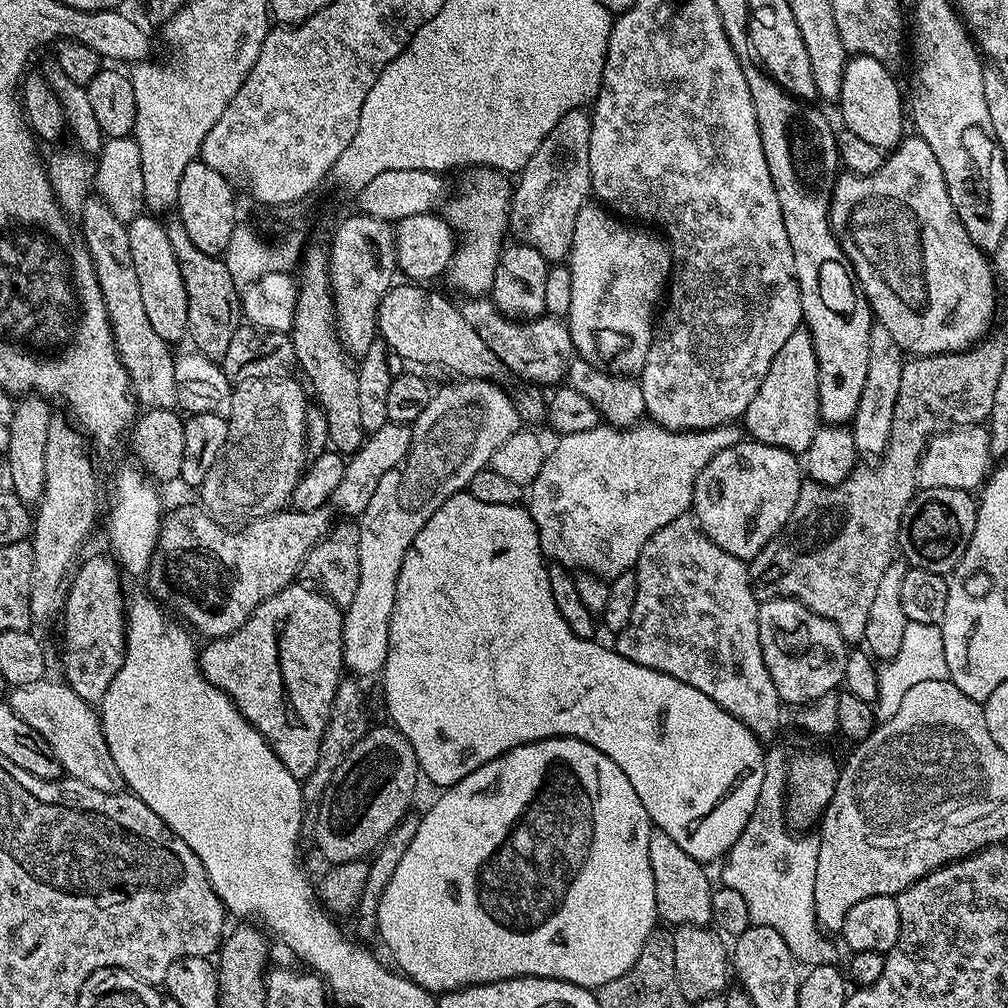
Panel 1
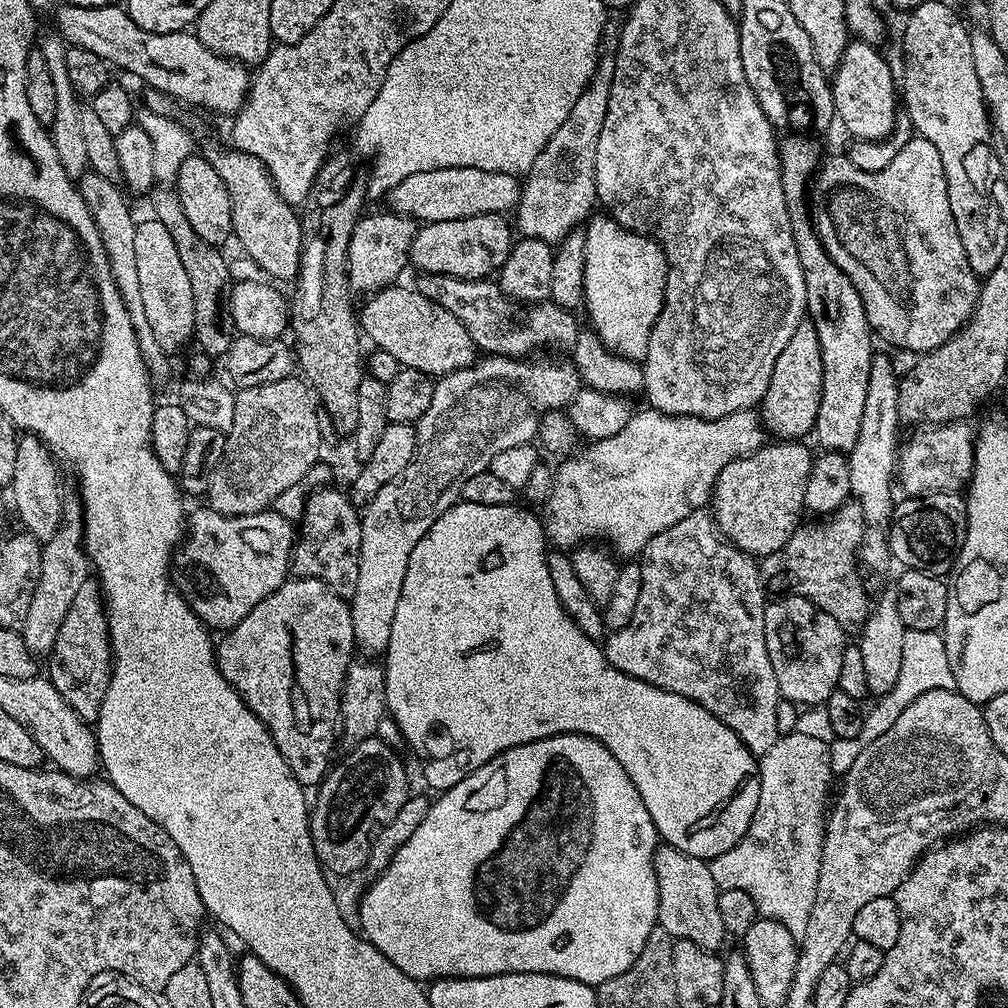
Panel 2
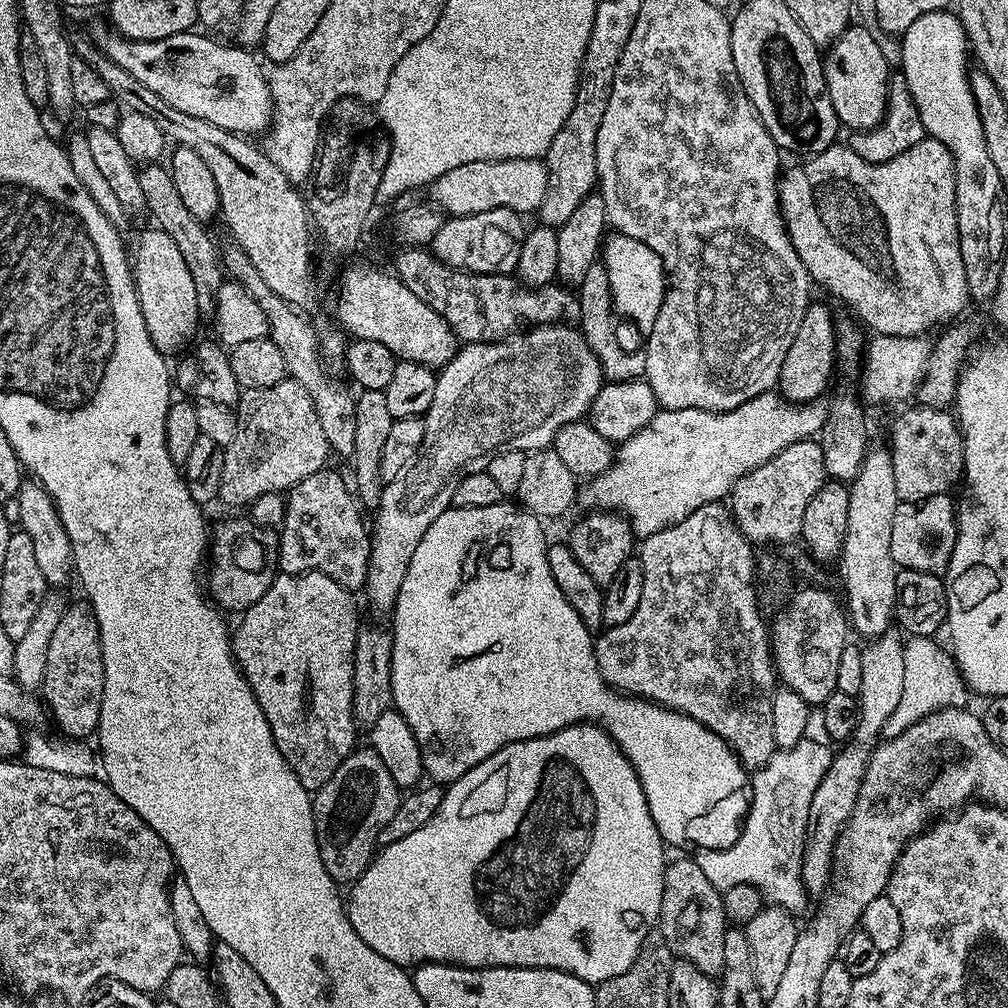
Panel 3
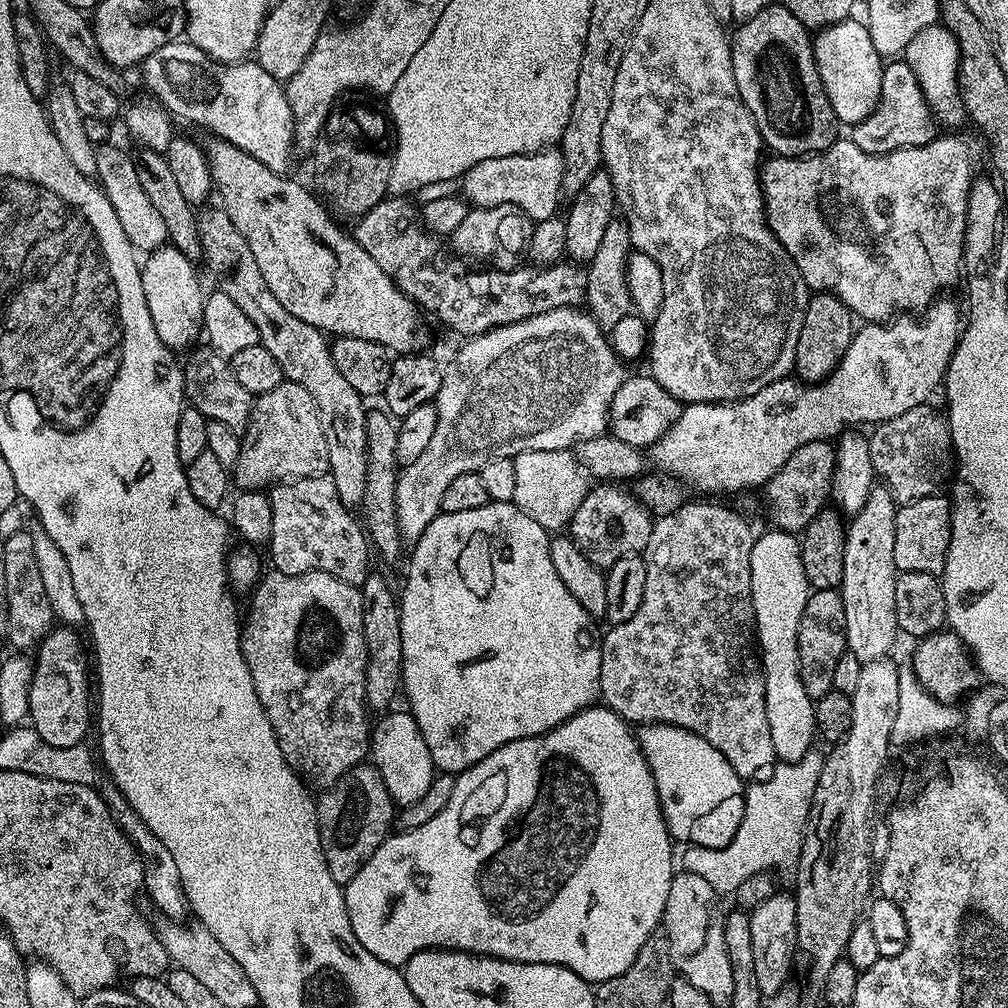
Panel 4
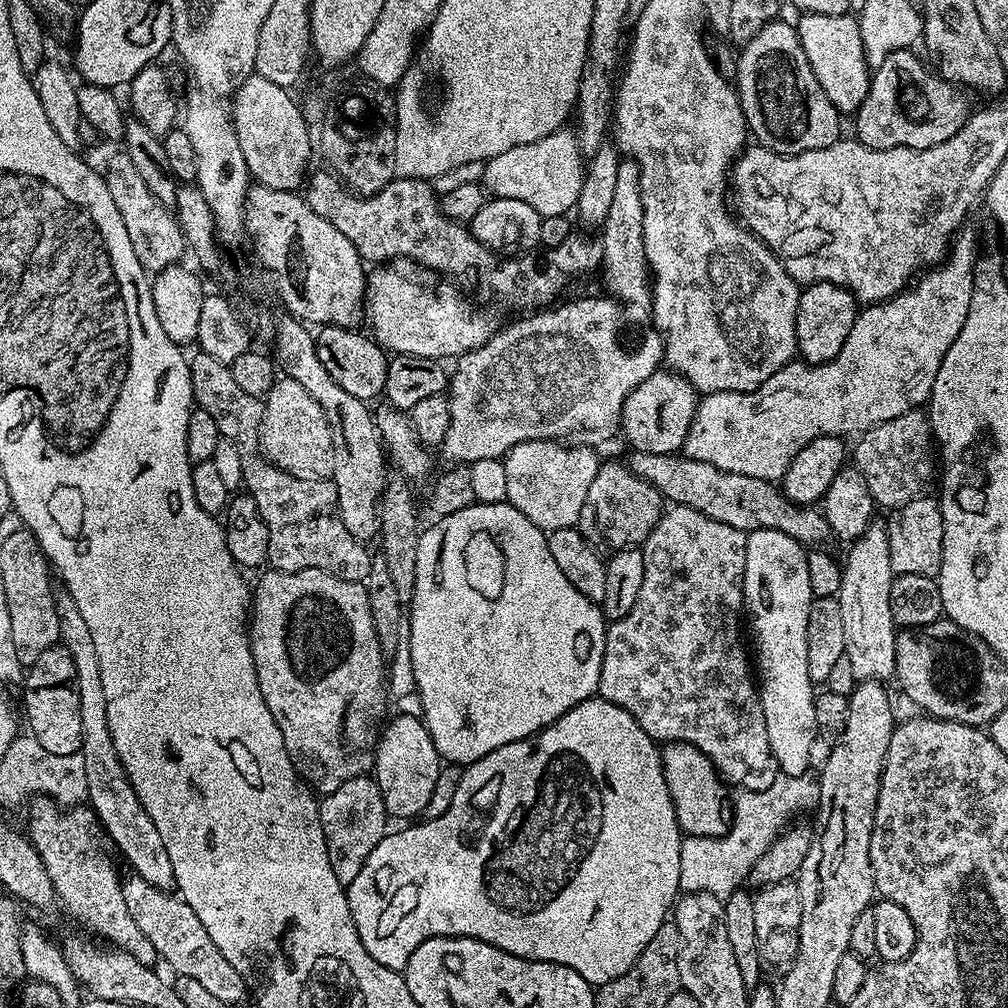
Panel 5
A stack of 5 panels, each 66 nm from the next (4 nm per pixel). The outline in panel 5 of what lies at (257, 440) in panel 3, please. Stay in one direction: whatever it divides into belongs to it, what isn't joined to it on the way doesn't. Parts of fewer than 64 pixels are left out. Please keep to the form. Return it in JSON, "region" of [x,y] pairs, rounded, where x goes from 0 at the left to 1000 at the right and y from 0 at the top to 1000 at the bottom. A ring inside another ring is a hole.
{"region":[[[275,376],[263,394],[262,414],[258,420],[258,447],[267,460],[287,471],[324,476],[331,466],[331,438],[323,411],[296,379]]]}

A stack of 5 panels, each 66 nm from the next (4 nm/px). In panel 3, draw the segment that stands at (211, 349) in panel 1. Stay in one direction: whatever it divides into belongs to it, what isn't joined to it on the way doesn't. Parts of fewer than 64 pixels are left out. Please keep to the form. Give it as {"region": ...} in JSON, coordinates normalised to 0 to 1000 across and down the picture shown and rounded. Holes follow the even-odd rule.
{"region":[[[152,161],[138,168],[141,188],[145,196],[145,207],[156,218],[157,226],[163,229],[173,238],[173,241],[181,250],[181,257],[188,268],[188,273],[195,285],[195,298],[199,314],[206,315],[214,309],[214,293],[218,283],[223,281],[224,270],[220,265],[219,247],[214,247],[210,234],[205,230],[203,219],[192,216],[188,208],[181,200],[177,188],[173,185],[173,177],[162,162]]]}

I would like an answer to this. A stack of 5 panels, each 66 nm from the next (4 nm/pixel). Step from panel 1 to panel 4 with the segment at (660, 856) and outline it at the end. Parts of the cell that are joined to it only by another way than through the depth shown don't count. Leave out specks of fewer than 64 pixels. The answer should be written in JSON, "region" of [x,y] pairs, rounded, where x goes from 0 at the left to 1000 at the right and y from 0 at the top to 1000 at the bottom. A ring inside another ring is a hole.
{"region":[[[675,863],[668,868],[665,875],[665,887],[661,887],[661,903],[657,914],[657,923],[663,929],[663,946],[667,949],[668,961],[685,978],[692,978],[700,990],[704,990],[707,998],[721,997],[728,986],[728,966],[724,963],[724,949],[720,946],[720,927],[718,926],[719,902],[714,902],[715,890],[700,875],[700,871],[692,871],[692,867]]]}

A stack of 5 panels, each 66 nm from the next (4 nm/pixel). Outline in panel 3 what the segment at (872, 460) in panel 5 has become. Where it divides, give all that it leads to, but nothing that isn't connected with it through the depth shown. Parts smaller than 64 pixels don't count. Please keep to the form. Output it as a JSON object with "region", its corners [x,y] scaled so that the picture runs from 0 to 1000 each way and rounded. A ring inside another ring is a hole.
{"region":[[[908,404],[899,406],[885,421],[887,482],[897,498],[943,489],[956,471],[956,435],[947,412],[936,405]]]}

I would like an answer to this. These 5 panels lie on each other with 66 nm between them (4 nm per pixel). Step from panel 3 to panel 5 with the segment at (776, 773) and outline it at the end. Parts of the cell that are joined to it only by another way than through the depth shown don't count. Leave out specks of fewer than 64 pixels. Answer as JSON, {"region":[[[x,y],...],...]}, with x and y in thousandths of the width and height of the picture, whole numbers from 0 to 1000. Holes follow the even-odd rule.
{"region":[[[771,769],[770,775],[760,784],[755,786],[735,785],[734,790],[728,794],[726,802],[726,815],[722,823],[714,829],[679,829],[675,835],[675,880],[679,885],[699,885],[720,891],[725,885],[731,884],[741,874],[744,863],[760,843],[770,833],[770,830],[777,826],[778,822],[787,816],[789,808],[793,802],[798,802],[802,797],[809,795],[812,790],[812,778],[805,769],[780,770]]]}

